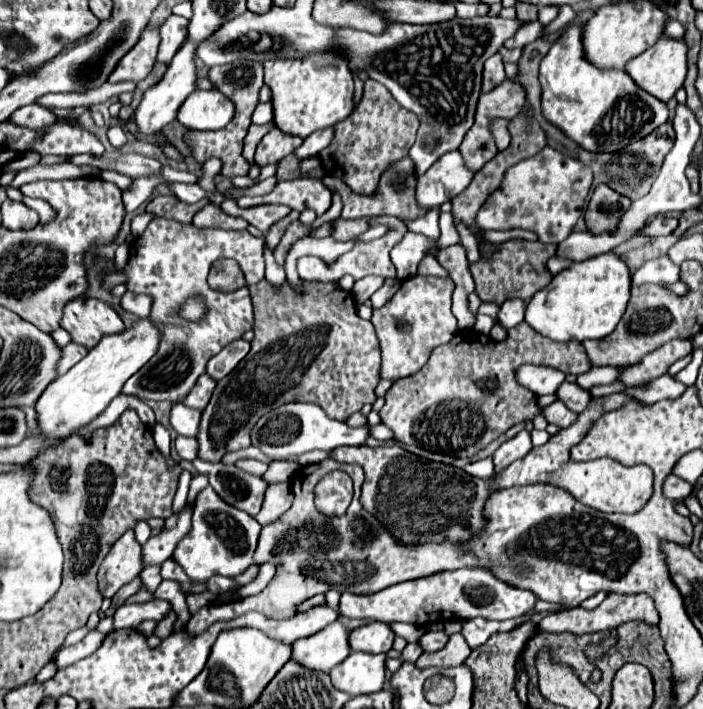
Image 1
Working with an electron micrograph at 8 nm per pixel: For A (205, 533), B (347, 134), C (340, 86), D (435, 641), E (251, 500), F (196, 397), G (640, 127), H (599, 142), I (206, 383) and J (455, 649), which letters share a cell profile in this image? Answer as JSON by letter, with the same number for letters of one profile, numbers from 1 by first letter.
{"A":1,"B":2,"C":3,"D":4,"E":5,"F":6,"G":7,"H":7,"I":6,"J":8}

